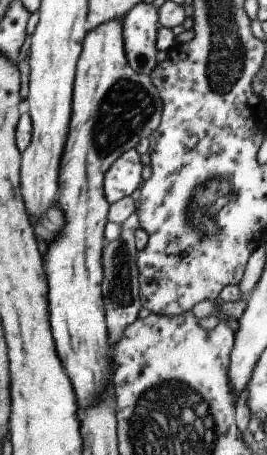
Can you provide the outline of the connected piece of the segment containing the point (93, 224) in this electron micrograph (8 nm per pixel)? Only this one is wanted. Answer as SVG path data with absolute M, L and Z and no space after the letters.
M121 19L110 20L88 31L81 46L75 65L68 129L58 166L56 203L63 213L64 223L62 231L48 245L42 261L48 285L48 305L52 301L50 329L54 347L64 371L70 377L78 407L86 407L88 403L93 403L94 399L97 399L100 391L107 388L112 375L109 373L112 370L112 361L107 357L110 351L107 349L107 331L101 300L101 249L105 242L102 232L109 208L109 203L103 196L103 175L119 155L134 148L138 141L147 138L158 127L163 103L157 89L152 85L150 76L137 74L130 69L123 50Z

